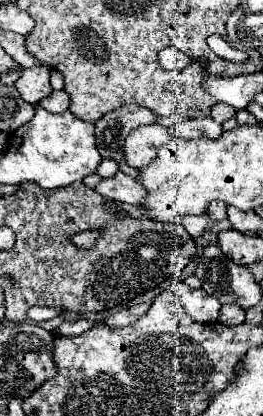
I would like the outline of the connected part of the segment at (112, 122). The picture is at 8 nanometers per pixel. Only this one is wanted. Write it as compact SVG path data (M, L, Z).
M124 104L114 108L112 112L104 114L96 122L96 144L98 150L102 152L104 158L118 160L120 170L128 170L124 156L116 156L118 142L122 142L130 130L142 126L142 124L154 124L158 114L150 112L144 106L134 106L134 104Z

